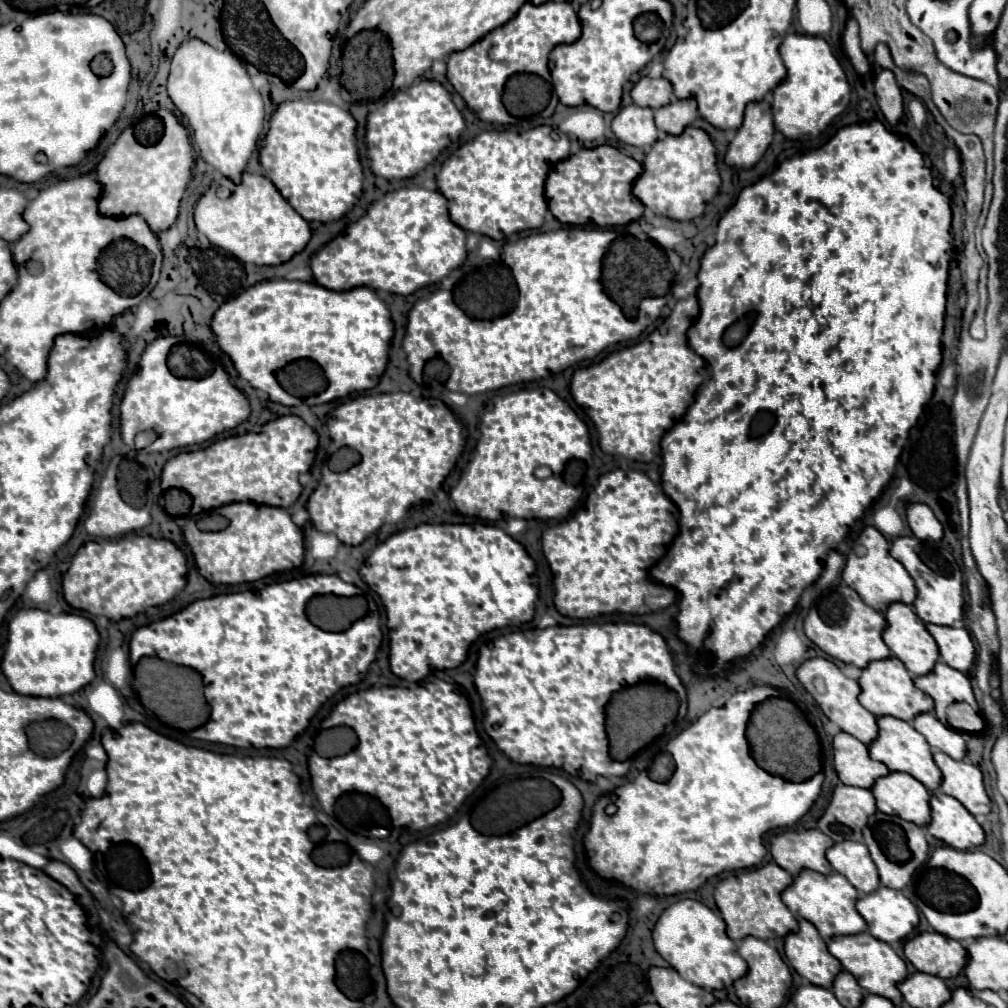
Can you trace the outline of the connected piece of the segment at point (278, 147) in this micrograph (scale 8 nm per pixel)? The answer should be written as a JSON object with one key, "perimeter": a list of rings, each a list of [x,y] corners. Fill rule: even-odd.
{"perimeter":[[[288,101],[274,111],[260,149],[260,165],[282,197],[306,221],[336,221],[360,199],[364,173],[354,133],[356,119],[334,103]]]}

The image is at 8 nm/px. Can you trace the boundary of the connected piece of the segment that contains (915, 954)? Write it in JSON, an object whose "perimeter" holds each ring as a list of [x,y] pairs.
{"perimeter":[[[920,933],[912,937],[904,945],[904,955],[918,971],[942,979],[956,977],[968,963],[962,943],[942,933]]]}

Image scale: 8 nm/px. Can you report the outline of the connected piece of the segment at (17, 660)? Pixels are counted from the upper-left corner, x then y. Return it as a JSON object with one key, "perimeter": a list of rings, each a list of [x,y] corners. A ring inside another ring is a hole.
{"perimeter":[[[20,609],[8,625],[2,671],[20,695],[62,697],[76,693],[94,679],[94,659],[100,645],[96,625],[76,613],[52,615],[42,609]]]}

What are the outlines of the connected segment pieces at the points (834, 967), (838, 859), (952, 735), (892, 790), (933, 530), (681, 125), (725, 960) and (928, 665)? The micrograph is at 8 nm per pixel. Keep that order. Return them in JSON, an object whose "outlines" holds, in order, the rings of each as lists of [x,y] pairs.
{"outlines":[[[[804,919],[796,933],[785,937],[784,954],[798,975],[818,987],[830,989],[834,977],[842,971],[840,961],[830,955],[828,945],[822,941],[816,927]]],[[[842,841],[826,853],[830,865],[844,875],[862,895],[874,893],[880,887],[880,877],[874,861],[870,859],[868,847],[856,841]]],[[[922,713],[912,721],[914,729],[920,731],[926,741],[930,743],[930,747],[950,755],[952,759],[960,761],[966,757],[966,743],[960,731],[942,725],[932,713]]],[[[888,773],[886,777],[880,777],[874,787],[870,789],[872,795],[876,797],[876,807],[878,811],[886,813],[886,815],[896,815],[904,821],[912,821],[920,827],[928,827],[930,825],[930,791],[916,781],[912,775],[908,773]]],[[[914,503],[908,507],[908,525],[912,533],[922,541],[940,541],[944,537],[942,523],[924,503]]],[[[678,99],[654,111],[656,127],[670,135],[680,135],[698,117],[696,99]]],[[[680,899],[670,905],[658,919],[654,931],[656,951],[690,983],[714,991],[730,987],[736,979],[744,977],[748,965],[738,955],[734,941],[726,935],[726,923],[712,909],[694,899]]],[[[892,603],[888,607],[888,611],[884,613],[886,621],[888,621],[888,627],[884,631],[884,643],[888,645],[888,649],[892,651],[894,657],[898,657],[904,667],[914,673],[916,677],[918,675],[926,675],[932,671],[932,667],[936,665],[938,661],[938,645],[934,641],[934,637],[928,633],[926,625],[920,621],[920,617],[916,617],[914,609],[910,605],[904,605],[904,603]]]]}

